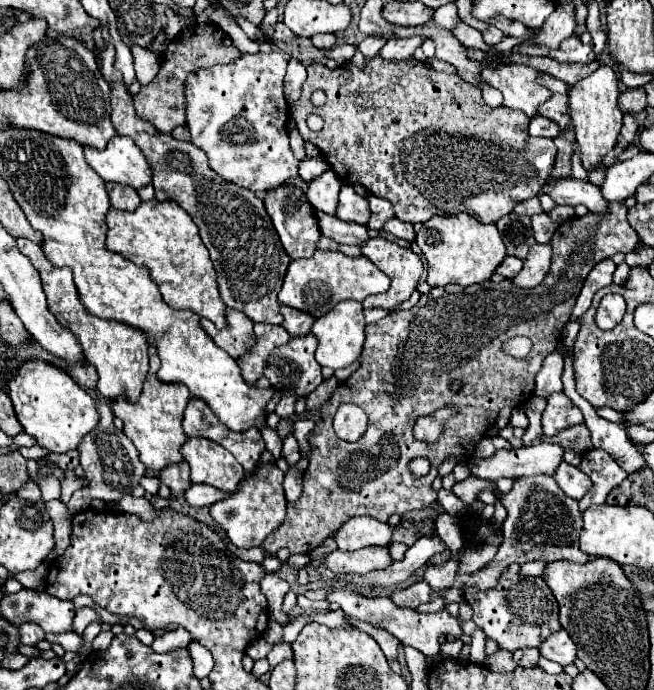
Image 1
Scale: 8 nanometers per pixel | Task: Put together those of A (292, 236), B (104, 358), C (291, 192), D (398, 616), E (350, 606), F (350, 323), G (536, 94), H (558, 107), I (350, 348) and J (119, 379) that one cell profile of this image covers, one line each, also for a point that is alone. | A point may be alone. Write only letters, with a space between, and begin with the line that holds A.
A C
B J
D E
F I
G
H

